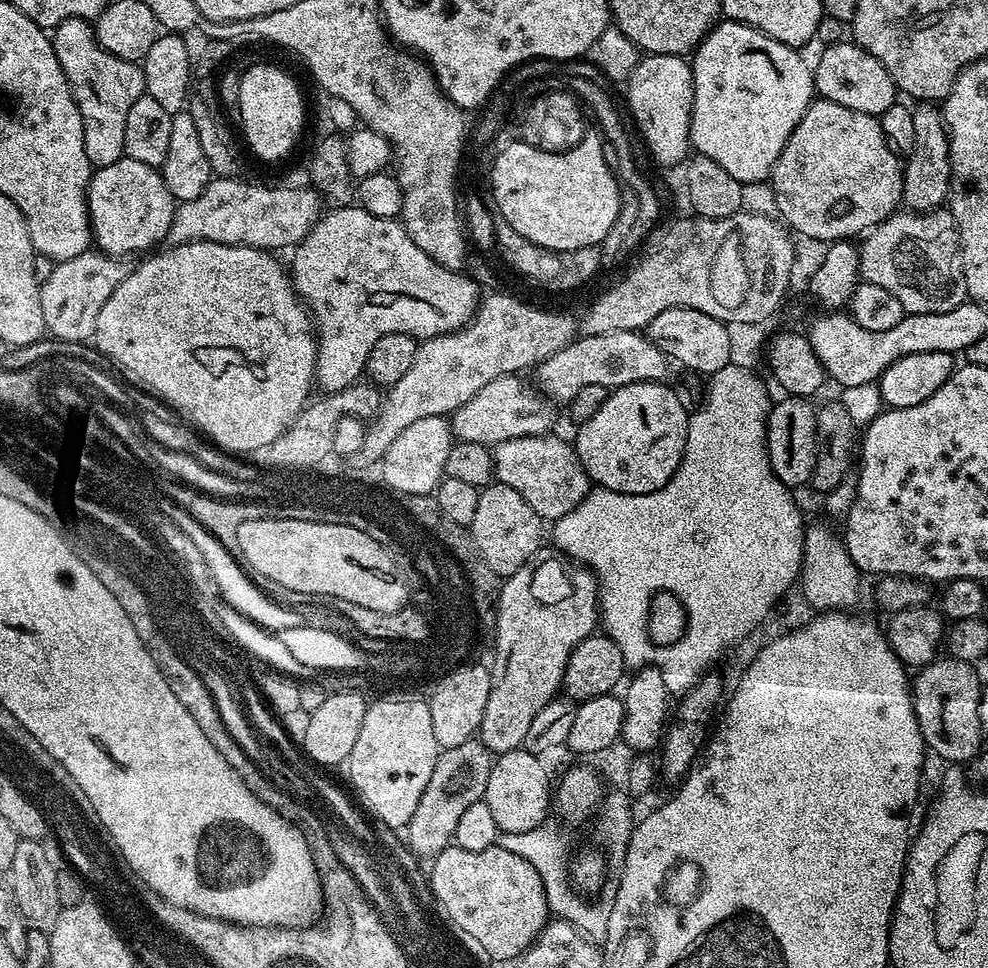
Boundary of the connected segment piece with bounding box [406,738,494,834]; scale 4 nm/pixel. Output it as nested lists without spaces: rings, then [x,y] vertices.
[[[478,738],[462,742],[462,746],[443,749],[436,759],[434,774],[430,774],[430,782],[426,782],[426,790],[422,790],[422,798],[418,798],[418,810],[414,810],[406,832],[424,834],[424,828],[458,826],[458,818],[467,807],[483,800],[486,782],[490,782],[493,759],[494,754]]]

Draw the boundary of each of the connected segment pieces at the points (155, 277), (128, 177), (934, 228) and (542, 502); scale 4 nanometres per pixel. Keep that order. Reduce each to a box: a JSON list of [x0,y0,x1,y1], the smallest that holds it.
[[94,239,316,444],[88,158,174,257],[858,206,969,314],[491,434,590,522]]

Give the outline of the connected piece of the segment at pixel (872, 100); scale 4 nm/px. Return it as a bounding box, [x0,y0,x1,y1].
[814,42,898,117]

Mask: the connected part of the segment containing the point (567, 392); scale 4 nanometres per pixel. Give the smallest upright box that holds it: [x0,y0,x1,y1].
[534,331,670,402]

